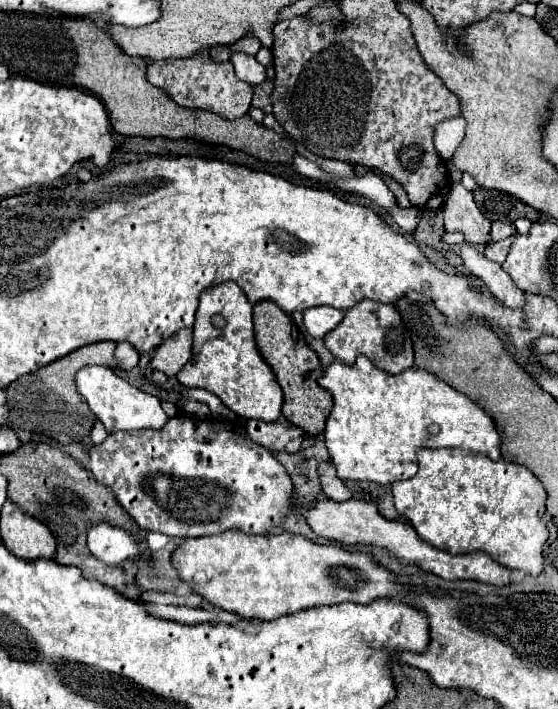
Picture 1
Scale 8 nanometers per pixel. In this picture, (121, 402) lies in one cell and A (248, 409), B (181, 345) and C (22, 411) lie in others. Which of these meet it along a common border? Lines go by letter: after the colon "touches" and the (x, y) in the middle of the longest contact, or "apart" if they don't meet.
A: apart
B: apart
C: touches (81, 394)

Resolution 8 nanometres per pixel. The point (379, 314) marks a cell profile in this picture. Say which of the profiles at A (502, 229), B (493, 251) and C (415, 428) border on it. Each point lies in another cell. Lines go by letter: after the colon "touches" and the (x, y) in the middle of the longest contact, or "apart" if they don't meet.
A: apart
B: apart
C: touches (373, 364)

